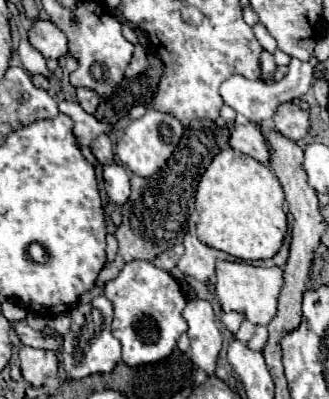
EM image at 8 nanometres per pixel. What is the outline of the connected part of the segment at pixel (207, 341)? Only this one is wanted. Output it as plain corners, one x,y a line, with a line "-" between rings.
190,299
182,317
188,323
192,363
204,369
208,375
214,375
216,359
222,349
222,331
214,317
212,305
204,299

